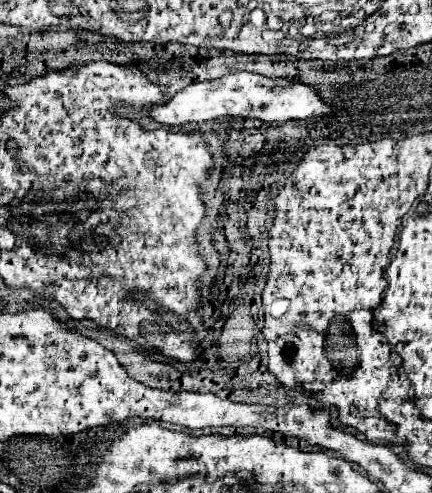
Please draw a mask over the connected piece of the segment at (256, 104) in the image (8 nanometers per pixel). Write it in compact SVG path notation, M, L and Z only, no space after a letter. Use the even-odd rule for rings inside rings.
M229 73L215 81L203 81L193 83L179 91L171 101L165 101L163 105L155 105L149 115L163 123L163 125L185 125L185 123L197 123L197 121L211 121L217 117L251 117L261 121L289 121L289 119L311 119L311 117L325 117L331 115L333 107L331 103L323 101L319 91L311 85L289 81L285 77L269 79L257 73Z

